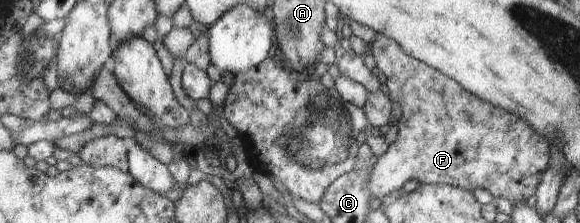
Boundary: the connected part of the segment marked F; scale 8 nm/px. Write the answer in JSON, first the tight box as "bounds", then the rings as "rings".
{"bounds":[368,34,552,204],"rings":[[[377,34],[371,43],[370,49],[376,66],[387,77],[384,91],[392,101],[399,103],[403,110],[398,121],[399,137],[390,143],[387,152],[378,157],[377,163],[371,167],[368,189],[372,198],[383,199],[389,196],[389,193],[401,189],[408,181],[418,181],[420,185],[448,184],[471,192],[485,189],[493,196],[494,201],[503,198],[511,204],[526,201],[536,194],[543,173],[548,169],[552,151],[547,141],[538,137],[522,117],[511,115],[475,94],[468,93],[464,86],[442,74],[440,70],[433,69],[405,53],[392,38]]]}

